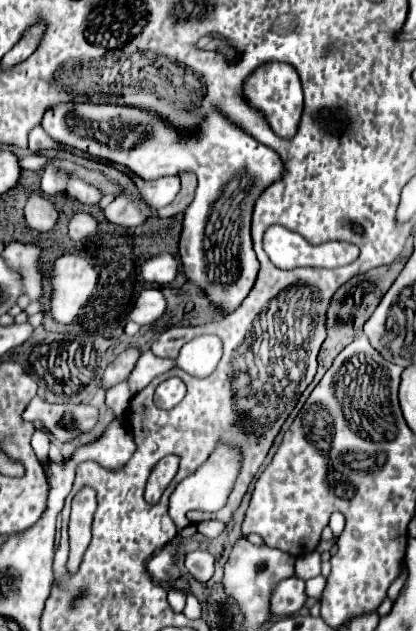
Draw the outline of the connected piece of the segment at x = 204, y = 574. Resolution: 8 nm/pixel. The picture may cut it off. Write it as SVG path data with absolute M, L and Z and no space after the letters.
M196 550L196 552L190 552L186 554L184 558L184 566L188 568L188 572L200 580L200 582L206 582L212 578L214 574L214 556L206 550Z

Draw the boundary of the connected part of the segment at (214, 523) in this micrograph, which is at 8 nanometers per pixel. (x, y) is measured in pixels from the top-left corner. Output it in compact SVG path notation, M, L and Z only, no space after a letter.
M204 520L204 522L198 524L198 532L202 532L202 534L208 536L208 538L218 536L222 530L224 530L224 524L218 522L218 520Z

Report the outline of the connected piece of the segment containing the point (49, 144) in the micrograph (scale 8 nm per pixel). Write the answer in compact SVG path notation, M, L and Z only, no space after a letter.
M36 126L30 132L30 150L38 152L38 150L46 150L46 148L60 148L62 144L56 144L52 138L48 138L46 130L42 126Z

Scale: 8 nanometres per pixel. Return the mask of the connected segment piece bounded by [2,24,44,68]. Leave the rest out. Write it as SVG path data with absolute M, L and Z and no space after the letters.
M38 24L38 26L32 26L32 30L30 32L26 32L24 34L24 38L2 58L2 68L12 68L12 66L16 66L18 62L22 62L22 60L26 60L34 50L36 50L36 44L38 44L38 40L40 40L40 36L42 36L42 26Z

